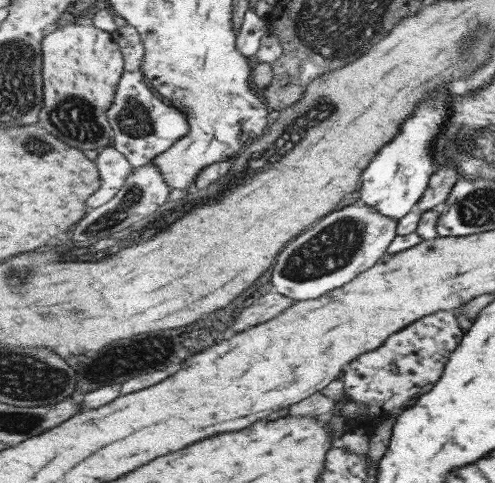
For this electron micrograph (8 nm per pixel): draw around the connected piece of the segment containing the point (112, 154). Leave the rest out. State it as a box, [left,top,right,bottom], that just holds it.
[87,146,133,210]

